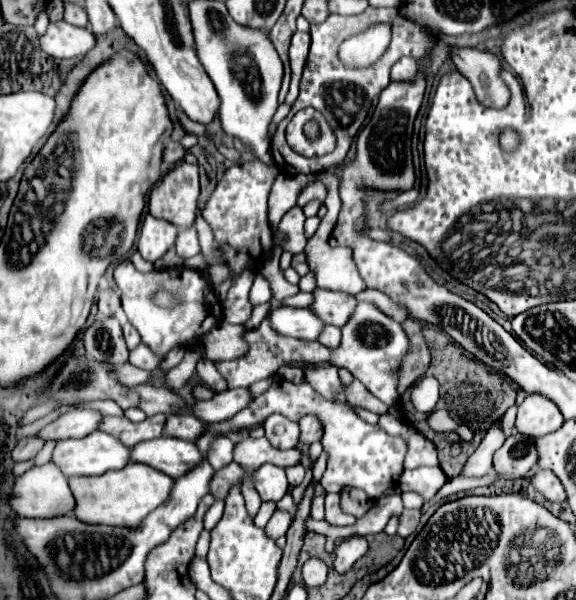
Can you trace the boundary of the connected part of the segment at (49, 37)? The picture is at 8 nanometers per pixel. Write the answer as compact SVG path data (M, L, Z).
M50 21L46 33L40 37L40 47L50 57L58 59L82 59L96 39L90 29L72 27L66 21Z

